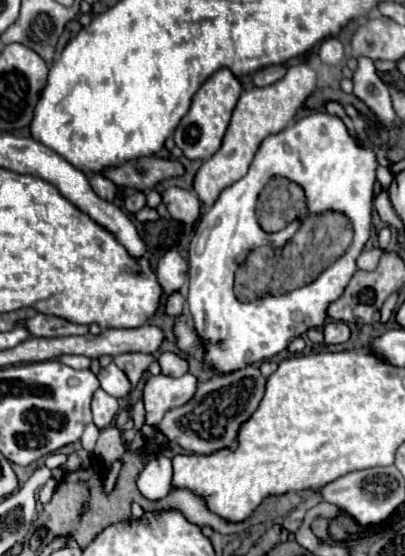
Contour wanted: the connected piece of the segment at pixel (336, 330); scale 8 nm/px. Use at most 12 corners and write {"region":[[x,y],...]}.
{"region":[[345,322],[323,328],[325,344],[343,344],[351,338]]}

